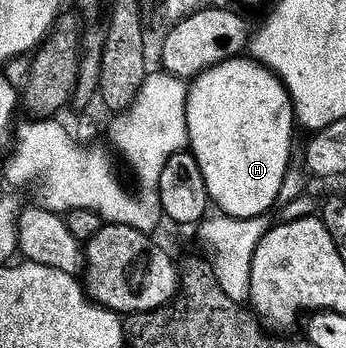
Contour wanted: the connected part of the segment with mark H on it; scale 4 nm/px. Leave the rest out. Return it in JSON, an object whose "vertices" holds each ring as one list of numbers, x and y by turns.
{"vertices":[[235,57,226,59,214,67,207,68,197,79,189,84,186,93,186,128,190,138,188,148,191,155,196,157,200,165,200,173,204,173,206,188,210,194,210,202,223,216,230,216,236,219,256,218,258,215,267,214,278,202,278,194,281,186,284,185,286,172,292,167,290,162,290,150,294,147,294,129,296,130,296,120,294,115,294,103,286,90,285,84,267,66,255,61,250,57]]}

